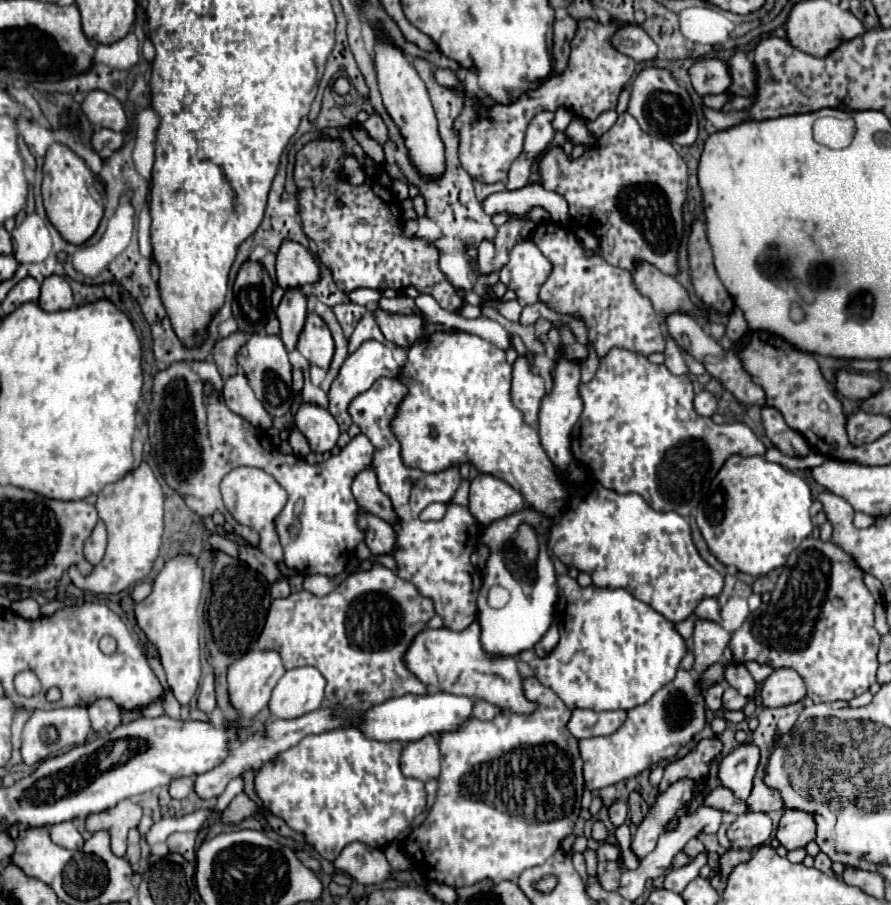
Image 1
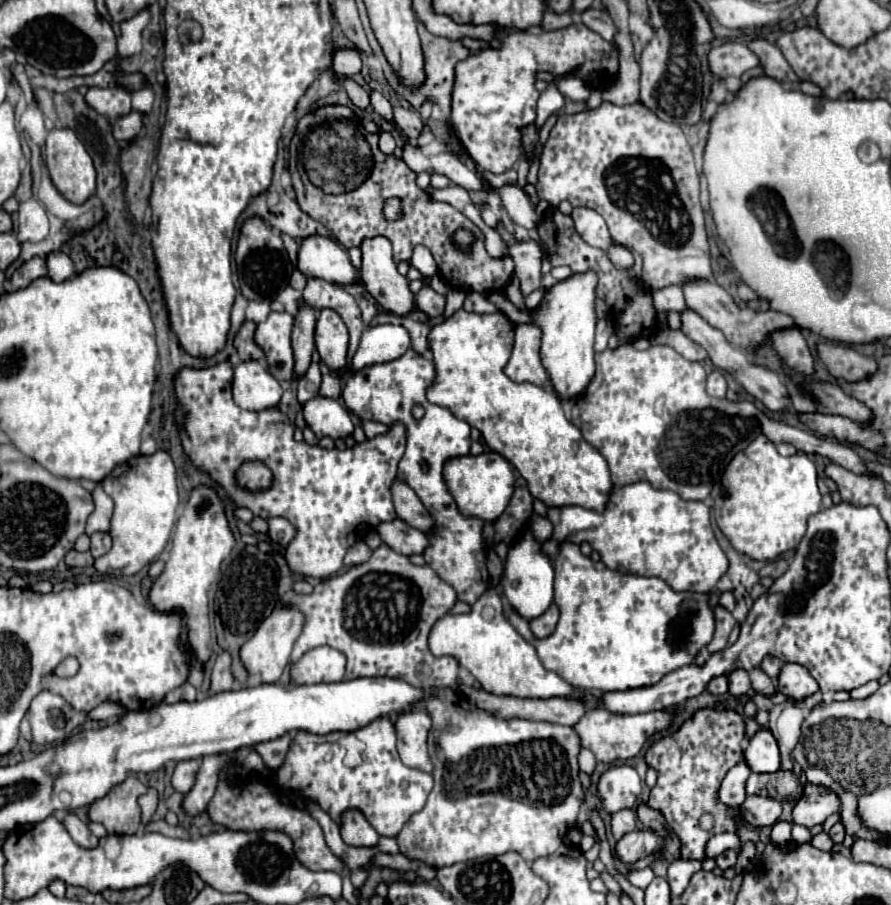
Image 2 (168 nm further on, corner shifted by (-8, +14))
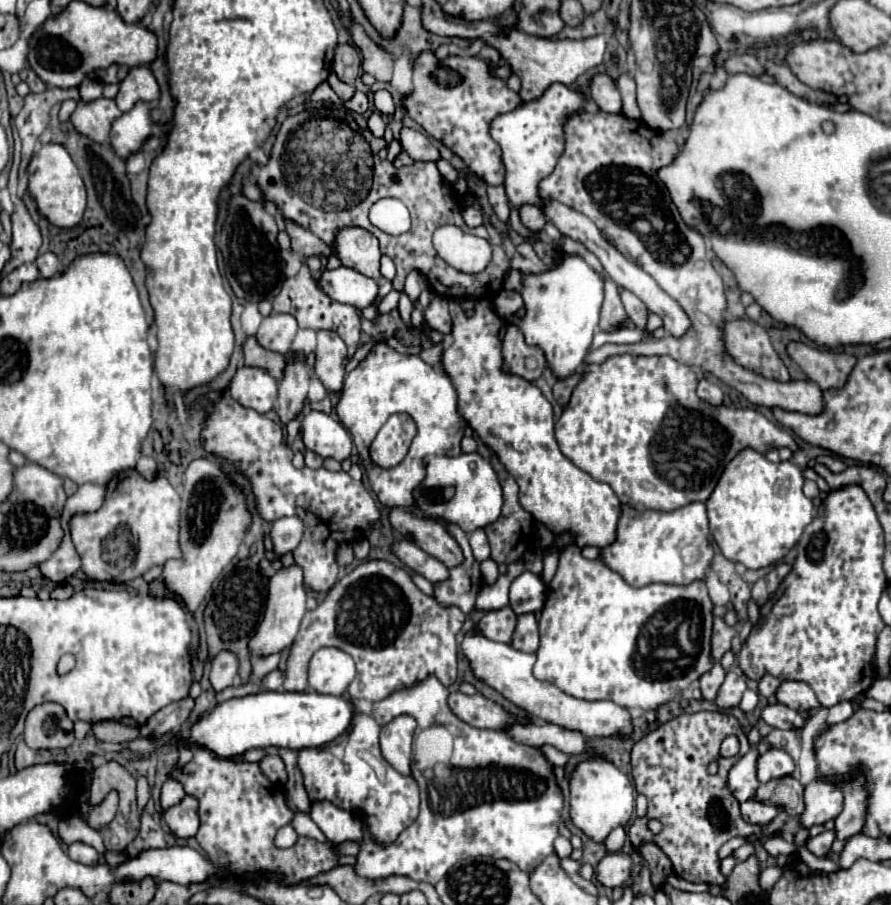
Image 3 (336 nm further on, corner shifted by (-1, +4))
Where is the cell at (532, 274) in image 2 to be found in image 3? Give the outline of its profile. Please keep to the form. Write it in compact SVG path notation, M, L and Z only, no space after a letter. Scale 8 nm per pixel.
M509 292L507 296L497 296L493 300L493 308L495 308L495 312L499 312L499 316L515 314L521 306L523 306L523 298L519 292Z

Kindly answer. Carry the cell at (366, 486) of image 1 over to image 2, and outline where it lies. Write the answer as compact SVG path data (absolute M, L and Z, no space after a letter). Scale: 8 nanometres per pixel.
M394 480L392 500L394 500L394 508L396 508L396 514L400 520L404 520L406 524L410 524L412 528L422 530L422 532L432 530L434 520L430 518L430 512L422 506L422 502L414 494L414 490L410 490L410 486L406 486L400 480Z

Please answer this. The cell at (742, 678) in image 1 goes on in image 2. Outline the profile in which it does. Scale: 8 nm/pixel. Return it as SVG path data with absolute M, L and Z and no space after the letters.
M754 668L752 672L750 672L750 680L752 680L752 688L756 690L756 692L760 692L760 694L764 694L766 698L772 698L772 696L776 696L776 686L772 684L772 680L760 670L760 668Z

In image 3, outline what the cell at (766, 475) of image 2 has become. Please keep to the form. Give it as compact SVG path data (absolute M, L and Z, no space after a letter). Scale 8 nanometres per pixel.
M753 448L739 452L723 470L707 500L711 534L723 556L751 570L779 562L813 520L813 502L803 494L805 476L793 462L769 462Z

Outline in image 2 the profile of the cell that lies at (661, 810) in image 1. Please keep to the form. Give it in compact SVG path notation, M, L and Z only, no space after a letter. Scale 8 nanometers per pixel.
M634 830L634 832L630 832L618 840L614 852L624 864L632 866L640 858L646 858L648 854L652 854L656 848L656 842L658 842L658 836L654 832Z

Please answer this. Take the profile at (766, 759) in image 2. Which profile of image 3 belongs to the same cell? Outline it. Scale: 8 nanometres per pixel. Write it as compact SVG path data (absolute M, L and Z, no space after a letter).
M769 748L767 752L763 752L757 758L757 778L759 778L759 782L789 776L793 772L793 768L795 766L793 766L791 756L783 750L777 750L777 748Z

